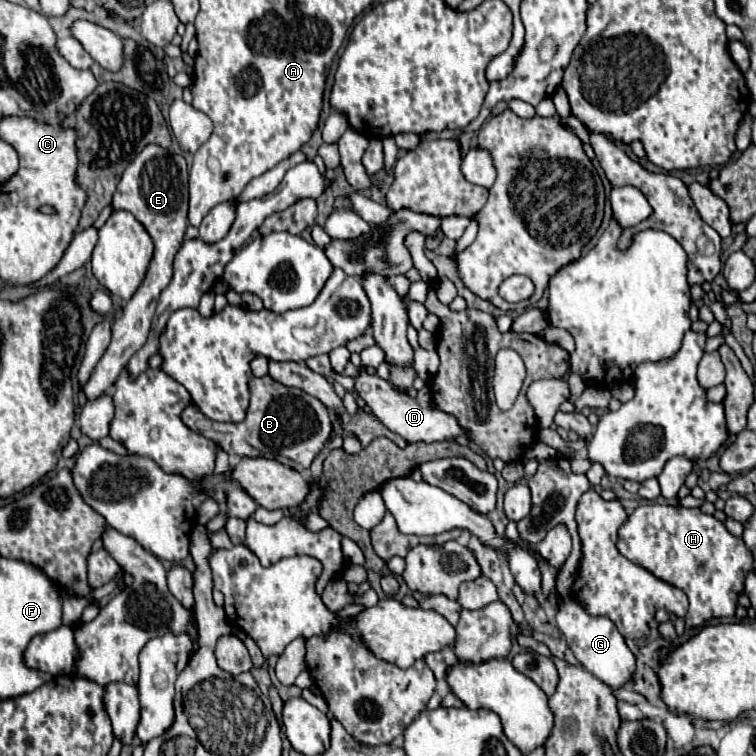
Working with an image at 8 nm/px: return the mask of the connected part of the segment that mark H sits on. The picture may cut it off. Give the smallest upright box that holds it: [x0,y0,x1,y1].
[618,504,754,626]

